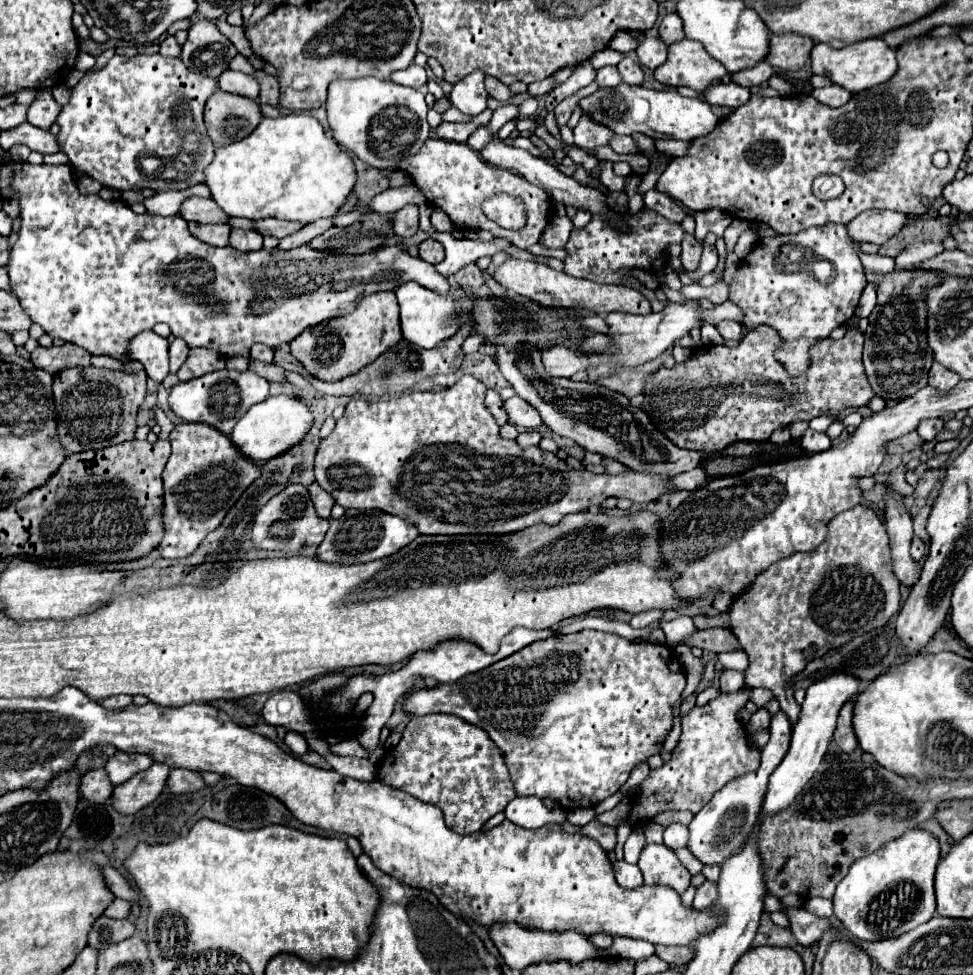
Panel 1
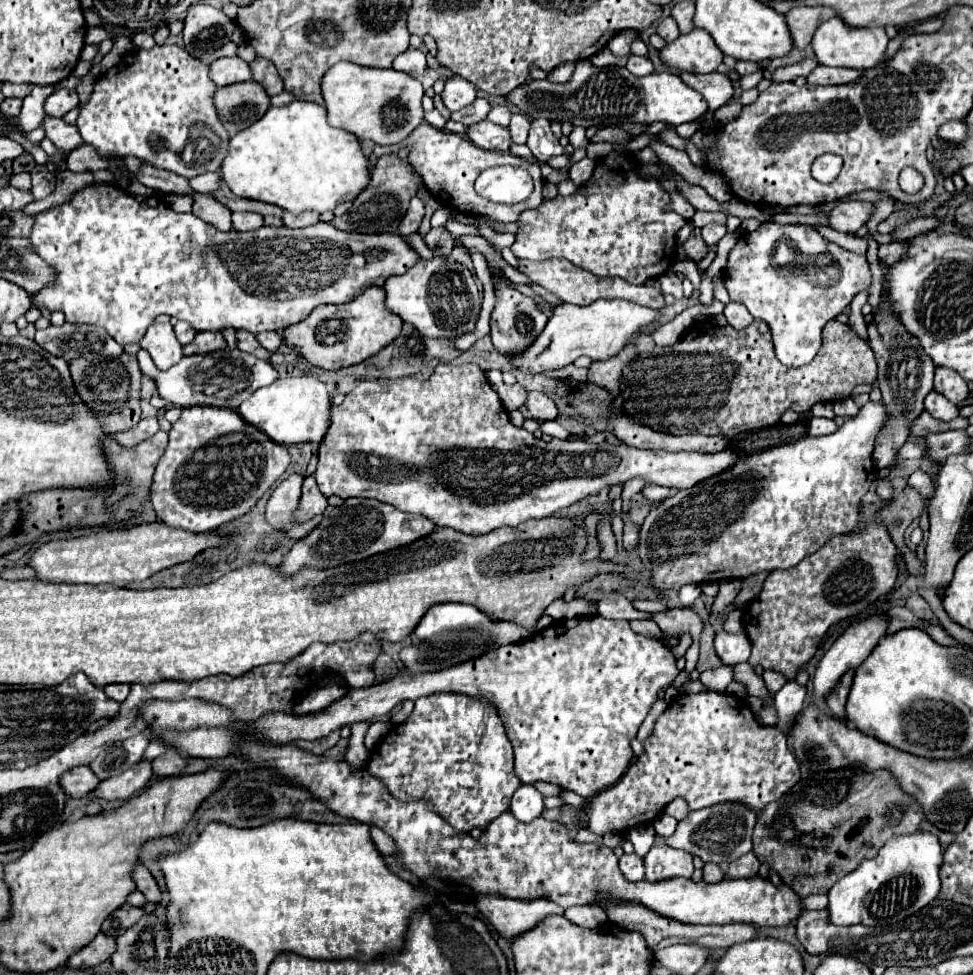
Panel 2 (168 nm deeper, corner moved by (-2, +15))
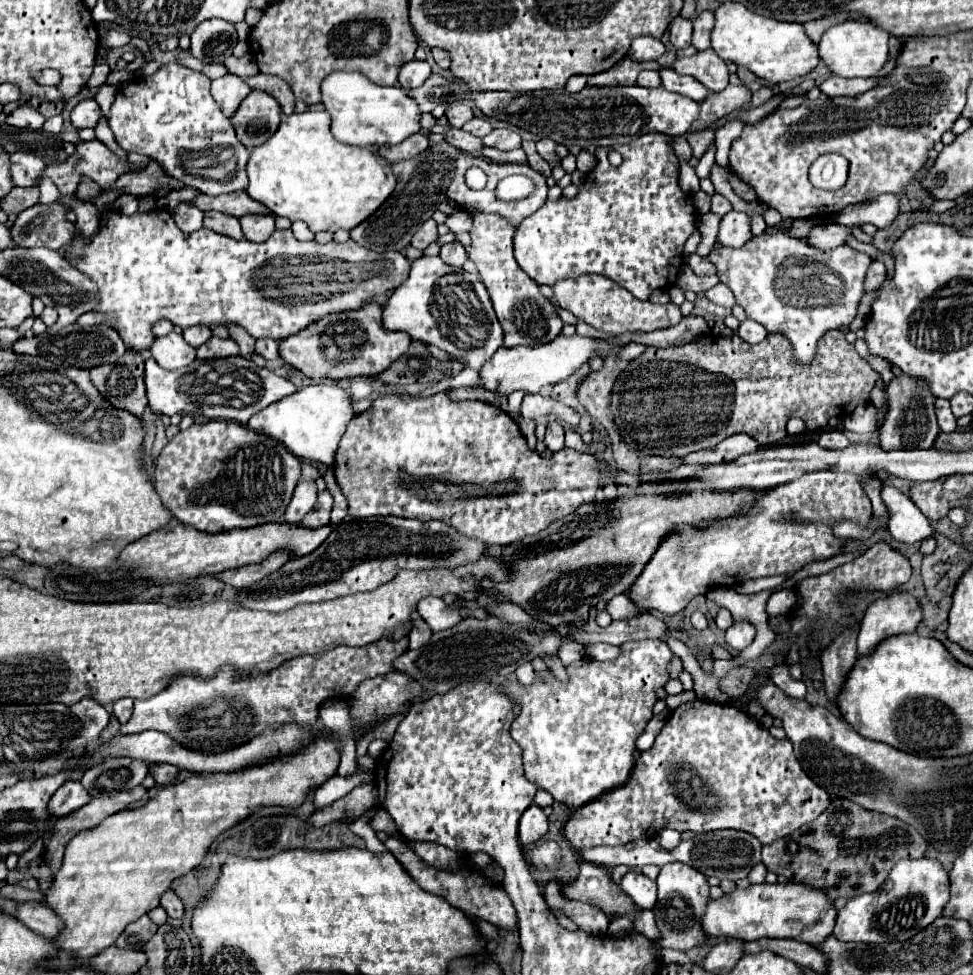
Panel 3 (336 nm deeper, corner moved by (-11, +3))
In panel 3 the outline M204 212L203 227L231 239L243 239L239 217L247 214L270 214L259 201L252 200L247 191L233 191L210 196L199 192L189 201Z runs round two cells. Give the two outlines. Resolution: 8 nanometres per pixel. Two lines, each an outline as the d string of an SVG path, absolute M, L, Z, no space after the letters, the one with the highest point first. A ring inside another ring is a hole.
M245 190L215 196L199 192L189 202L202 212L214 210L236 218L247 214L270 214L268 208L259 201L252 200Z
M214 210L204 212L203 227L207 227L220 235L236 240L243 239L244 234L240 226L239 218L232 215Z

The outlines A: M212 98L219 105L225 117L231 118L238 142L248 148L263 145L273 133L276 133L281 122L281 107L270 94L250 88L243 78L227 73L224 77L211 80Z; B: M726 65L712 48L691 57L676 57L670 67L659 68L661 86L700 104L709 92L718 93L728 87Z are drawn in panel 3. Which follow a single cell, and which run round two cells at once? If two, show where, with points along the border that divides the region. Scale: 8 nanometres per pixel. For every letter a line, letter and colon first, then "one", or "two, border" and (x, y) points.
A: two, border (253, 90), (241, 101), (231, 117)
B: two, border (670, 67), (681, 74), (693, 76), (709, 91)

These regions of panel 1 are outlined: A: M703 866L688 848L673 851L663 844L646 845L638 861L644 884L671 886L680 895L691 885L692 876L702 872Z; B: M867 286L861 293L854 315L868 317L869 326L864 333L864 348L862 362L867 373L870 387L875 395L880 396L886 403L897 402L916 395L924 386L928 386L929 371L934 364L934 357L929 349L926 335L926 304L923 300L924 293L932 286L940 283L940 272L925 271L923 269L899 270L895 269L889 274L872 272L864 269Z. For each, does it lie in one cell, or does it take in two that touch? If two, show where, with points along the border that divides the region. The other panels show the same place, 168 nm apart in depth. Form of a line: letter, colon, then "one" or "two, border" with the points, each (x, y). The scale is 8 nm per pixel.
A: two, border (674, 851), (676, 857), (691, 876)
B: two, border (868, 283), (870, 282), (876, 287), (874, 308), (868, 317)

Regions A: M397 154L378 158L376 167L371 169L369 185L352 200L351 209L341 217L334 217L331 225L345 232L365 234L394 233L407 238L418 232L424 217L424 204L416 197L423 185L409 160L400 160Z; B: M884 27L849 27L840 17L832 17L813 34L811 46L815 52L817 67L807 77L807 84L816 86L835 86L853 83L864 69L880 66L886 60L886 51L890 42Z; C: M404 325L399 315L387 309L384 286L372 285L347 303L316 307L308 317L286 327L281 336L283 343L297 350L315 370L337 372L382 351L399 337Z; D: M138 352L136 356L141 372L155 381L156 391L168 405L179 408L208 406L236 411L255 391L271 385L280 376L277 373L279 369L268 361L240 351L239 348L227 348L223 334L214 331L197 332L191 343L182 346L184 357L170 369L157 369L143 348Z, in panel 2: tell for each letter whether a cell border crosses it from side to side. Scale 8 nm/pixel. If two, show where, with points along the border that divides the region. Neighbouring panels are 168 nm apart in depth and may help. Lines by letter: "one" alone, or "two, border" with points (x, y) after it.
A: two, border (415, 196), (409, 200), (404, 215), (399, 221), (397, 232)
B: two, border (818, 64), (857, 68), (861, 71)
C: one
D: two, border (226, 348), (213, 350), (206, 354), (184, 356)

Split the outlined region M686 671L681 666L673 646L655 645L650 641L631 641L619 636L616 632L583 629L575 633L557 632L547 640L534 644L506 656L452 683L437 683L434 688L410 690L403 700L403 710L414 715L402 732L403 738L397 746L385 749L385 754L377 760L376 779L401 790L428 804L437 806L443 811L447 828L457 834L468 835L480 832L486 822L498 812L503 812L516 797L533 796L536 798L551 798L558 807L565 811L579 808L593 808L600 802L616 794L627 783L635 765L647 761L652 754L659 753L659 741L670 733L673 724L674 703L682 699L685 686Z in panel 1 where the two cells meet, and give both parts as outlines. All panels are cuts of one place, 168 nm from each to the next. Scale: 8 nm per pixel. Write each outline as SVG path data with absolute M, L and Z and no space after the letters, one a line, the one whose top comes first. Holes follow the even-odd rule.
M583 629L575 633L557 632L547 640L537 641L534 644L506 656L503 660L498 660L469 675L462 676L461 679L452 683L437 683L434 688L421 688L420 690L410 690L403 700L403 710L407 714L414 716L425 716L432 713L452 714L459 716L463 720L475 724L478 728L485 729L495 745L499 747L505 765L508 768L510 778L514 784L517 797L533 796L536 798L551 798L558 807L563 807L565 811L579 808L593 808L600 802L616 794L627 783L629 775L635 765L647 761L652 754L659 753L659 741L664 740L670 733L673 724L674 703L682 699L685 686L686 671L681 666L676 656L673 646L655 645L650 641L631 641L619 636L616 632Z
M432 713L411 718L402 734L403 738L399 744L393 748L385 749L385 754L377 760L377 764L374 764L376 779L386 786L406 792L422 802L437 806L443 811L447 828L453 832L462 835L480 832L483 825L492 816L503 812L507 804L517 797L504 762L503 753L489 734L485 732L485 729L478 728L475 724L471 724L459 716Z

